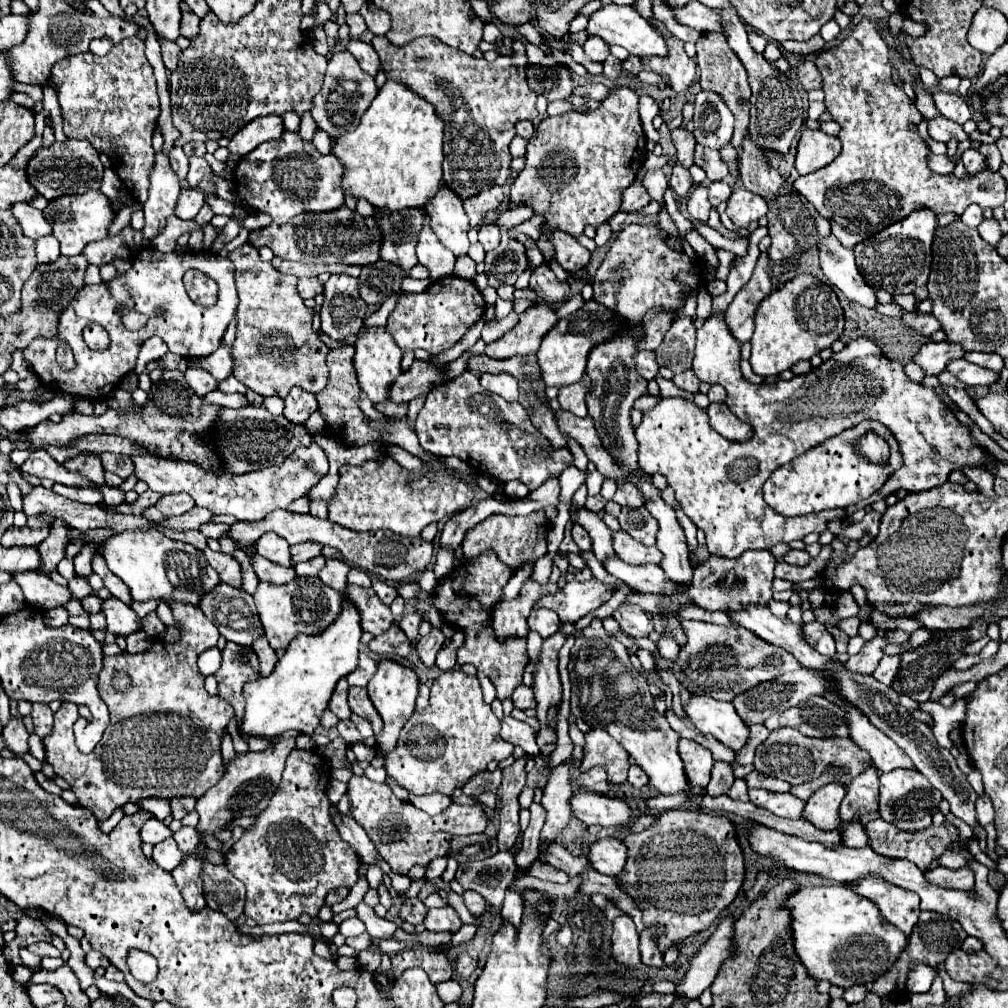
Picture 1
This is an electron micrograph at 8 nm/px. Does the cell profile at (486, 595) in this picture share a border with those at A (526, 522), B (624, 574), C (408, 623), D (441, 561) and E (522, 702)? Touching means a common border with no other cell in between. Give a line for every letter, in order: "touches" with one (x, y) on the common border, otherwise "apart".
A: touches (495, 556)
B: apart
C: touches (419, 613)
D: touches (446, 575)
E: touches (514, 690)

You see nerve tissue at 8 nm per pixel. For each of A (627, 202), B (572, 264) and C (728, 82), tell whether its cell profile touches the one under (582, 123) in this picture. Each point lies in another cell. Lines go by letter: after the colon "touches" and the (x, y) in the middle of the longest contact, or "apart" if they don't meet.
A: touches (622, 194)
B: touches (561, 232)
C: apart

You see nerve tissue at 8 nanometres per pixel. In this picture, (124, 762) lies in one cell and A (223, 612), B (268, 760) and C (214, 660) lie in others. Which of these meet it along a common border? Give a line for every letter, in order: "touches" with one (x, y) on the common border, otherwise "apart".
A: touches (209, 619)
B: touches (213, 785)
C: touches (197, 659)

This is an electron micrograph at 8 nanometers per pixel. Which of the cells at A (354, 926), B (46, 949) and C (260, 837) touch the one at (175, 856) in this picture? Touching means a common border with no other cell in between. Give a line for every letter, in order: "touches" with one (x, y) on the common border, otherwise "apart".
A: apart
B: apart
C: apart

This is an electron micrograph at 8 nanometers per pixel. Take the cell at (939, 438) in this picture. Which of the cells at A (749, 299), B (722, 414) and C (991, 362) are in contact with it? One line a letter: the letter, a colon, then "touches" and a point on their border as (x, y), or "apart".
A: touches (730, 330)
B: touches (738, 419)
C: apart

